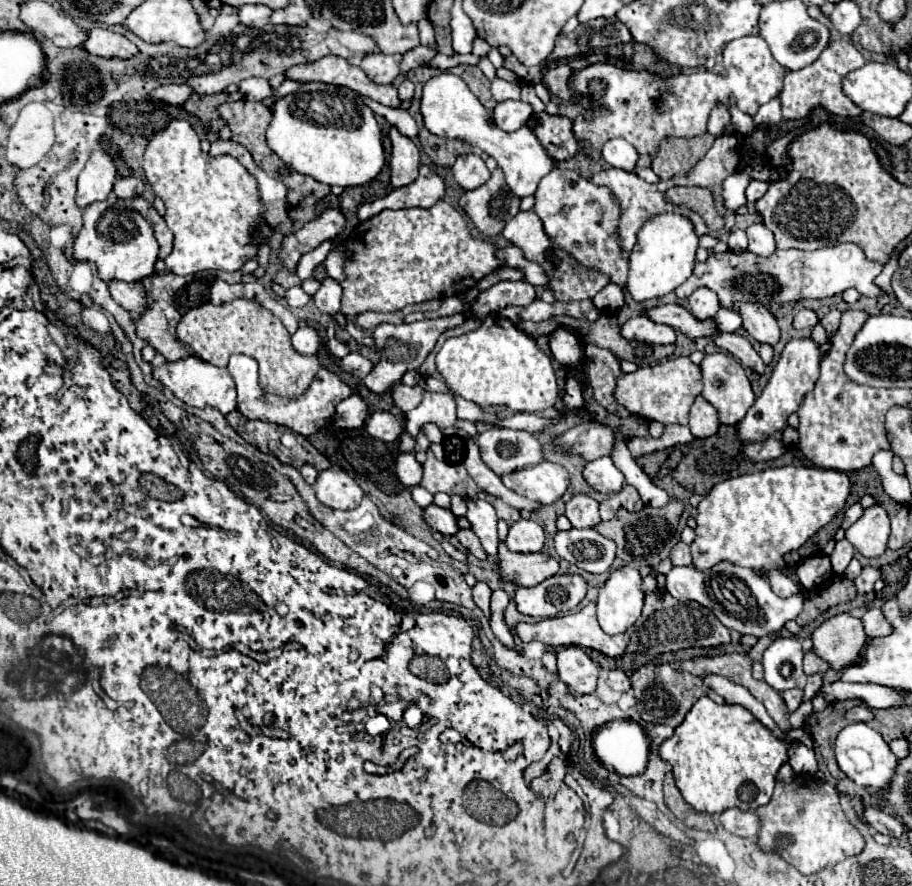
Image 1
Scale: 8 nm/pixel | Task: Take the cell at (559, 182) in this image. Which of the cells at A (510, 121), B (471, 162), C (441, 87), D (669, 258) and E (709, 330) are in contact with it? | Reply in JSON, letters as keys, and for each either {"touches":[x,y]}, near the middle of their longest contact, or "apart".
{"A":"apart","B":"apart","C":{"touches":[540,180]},"D":{"touches":[627,274]},"E":"apart"}

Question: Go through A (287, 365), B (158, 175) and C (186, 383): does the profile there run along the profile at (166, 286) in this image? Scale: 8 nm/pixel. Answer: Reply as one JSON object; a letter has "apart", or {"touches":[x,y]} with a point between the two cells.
{"A":{"touches":[177,336]},"B":{"touches":[178,274]},"C":{"touches":[178,359]}}

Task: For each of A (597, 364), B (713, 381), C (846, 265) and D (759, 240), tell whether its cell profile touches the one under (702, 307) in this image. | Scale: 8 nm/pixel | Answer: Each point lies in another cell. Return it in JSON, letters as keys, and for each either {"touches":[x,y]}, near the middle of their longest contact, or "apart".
{"A":"apart","B":"apart","C":{"touches":[710,290]},"D":"apart"}

